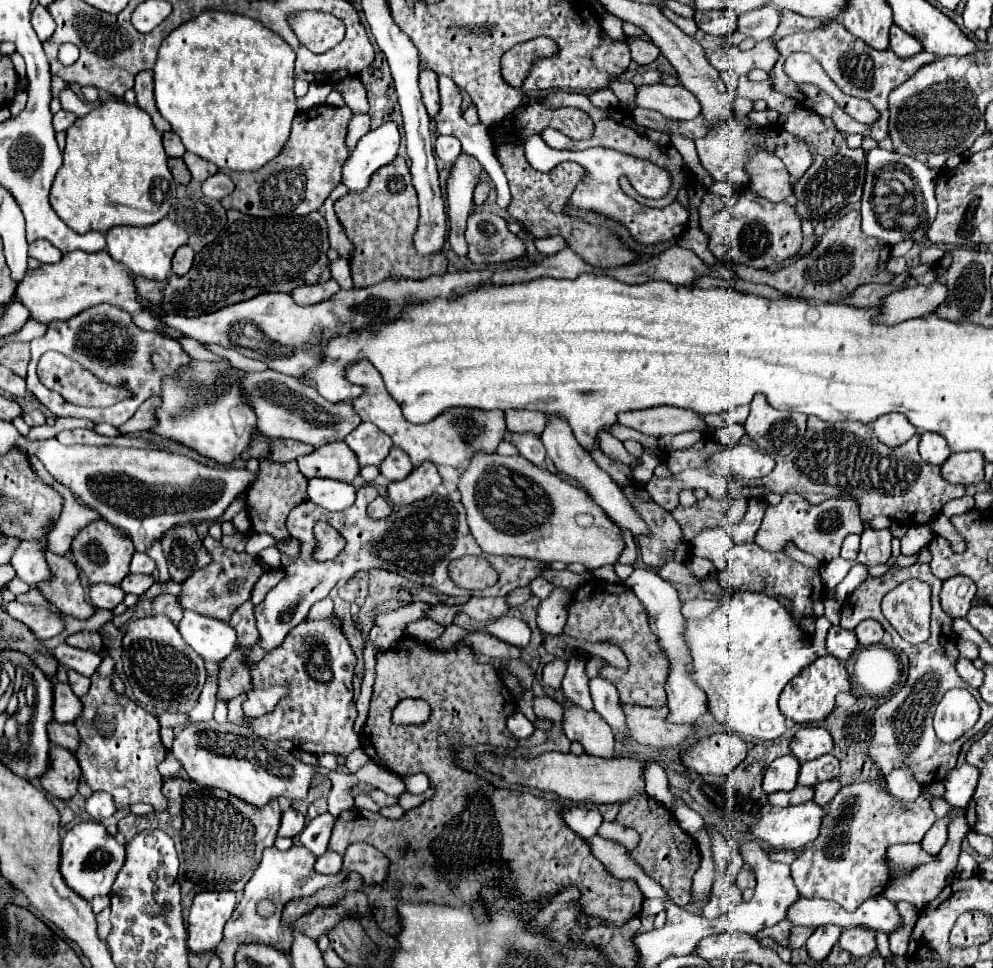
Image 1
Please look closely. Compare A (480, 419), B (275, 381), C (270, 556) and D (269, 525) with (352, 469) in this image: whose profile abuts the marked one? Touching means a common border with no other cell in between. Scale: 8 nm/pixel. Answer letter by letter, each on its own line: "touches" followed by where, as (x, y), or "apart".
A: apart
B: touches (329, 443)
C: apart
D: touches (300, 469)

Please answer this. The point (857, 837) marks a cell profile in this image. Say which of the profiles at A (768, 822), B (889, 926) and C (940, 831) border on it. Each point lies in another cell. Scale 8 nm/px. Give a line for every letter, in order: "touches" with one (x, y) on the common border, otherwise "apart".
A: touches (818, 832)
B: touches (864, 901)
C: touches (928, 830)

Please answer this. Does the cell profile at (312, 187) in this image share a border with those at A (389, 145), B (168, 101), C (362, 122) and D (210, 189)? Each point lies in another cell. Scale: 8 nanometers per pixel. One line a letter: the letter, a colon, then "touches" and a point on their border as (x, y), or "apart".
A: touches (342, 166)
B: touches (257, 169)
C: touches (347, 133)
D: touches (233, 184)

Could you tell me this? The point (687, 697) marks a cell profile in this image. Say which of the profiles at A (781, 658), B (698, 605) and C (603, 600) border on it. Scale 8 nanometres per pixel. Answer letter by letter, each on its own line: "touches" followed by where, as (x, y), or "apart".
A: touches (691, 667)
B: touches (680, 609)
C: touches (655, 636)

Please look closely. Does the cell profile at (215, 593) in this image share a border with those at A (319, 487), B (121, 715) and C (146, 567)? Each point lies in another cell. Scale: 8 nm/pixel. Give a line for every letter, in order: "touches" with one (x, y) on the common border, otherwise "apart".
A: apart
B: apart
C: apart

